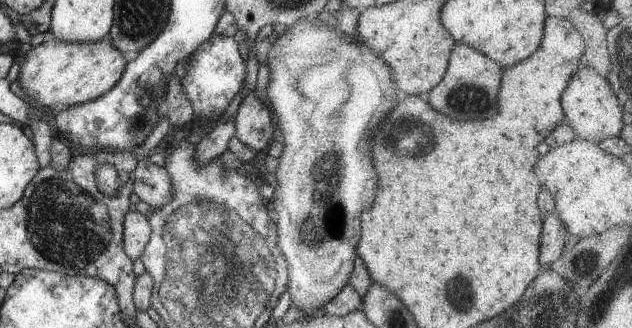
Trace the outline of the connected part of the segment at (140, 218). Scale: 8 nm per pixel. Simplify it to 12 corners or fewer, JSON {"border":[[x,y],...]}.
{"border":[[124,217],[122,249],[133,262],[151,239],[148,217]]}

